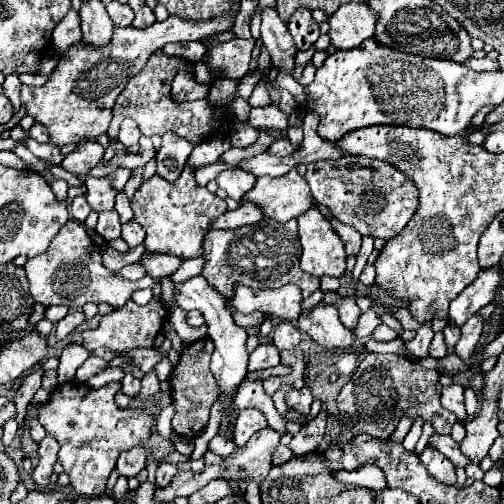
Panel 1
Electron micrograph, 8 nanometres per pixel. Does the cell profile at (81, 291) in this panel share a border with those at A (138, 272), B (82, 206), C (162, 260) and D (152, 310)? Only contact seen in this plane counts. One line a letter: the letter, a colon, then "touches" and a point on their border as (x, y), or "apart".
A: touches (128, 279)
B: touches (76, 220)
C: touches (153, 277)
D: touches (122, 305)

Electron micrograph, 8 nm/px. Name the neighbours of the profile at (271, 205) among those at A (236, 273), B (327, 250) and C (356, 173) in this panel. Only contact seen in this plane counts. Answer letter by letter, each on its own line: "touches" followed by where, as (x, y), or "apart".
A: touches (280, 221)
B: touches (303, 212)
C: touches (309, 189)

